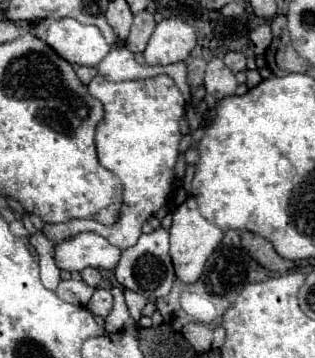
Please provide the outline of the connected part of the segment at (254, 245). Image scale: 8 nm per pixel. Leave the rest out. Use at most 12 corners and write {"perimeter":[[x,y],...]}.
{"perimeter":[[242,233],[242,247],[262,267],[286,273],[296,265],[280,257],[270,241]]}

